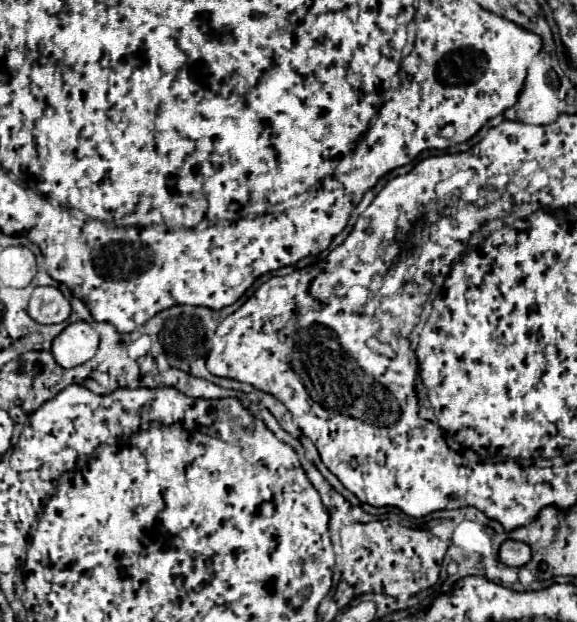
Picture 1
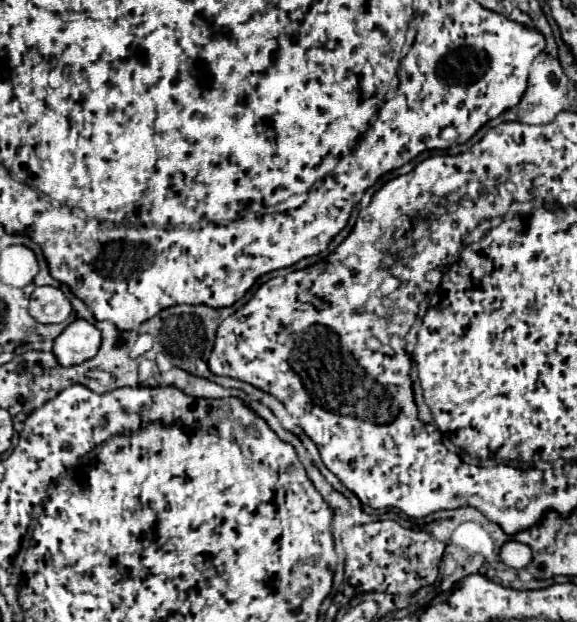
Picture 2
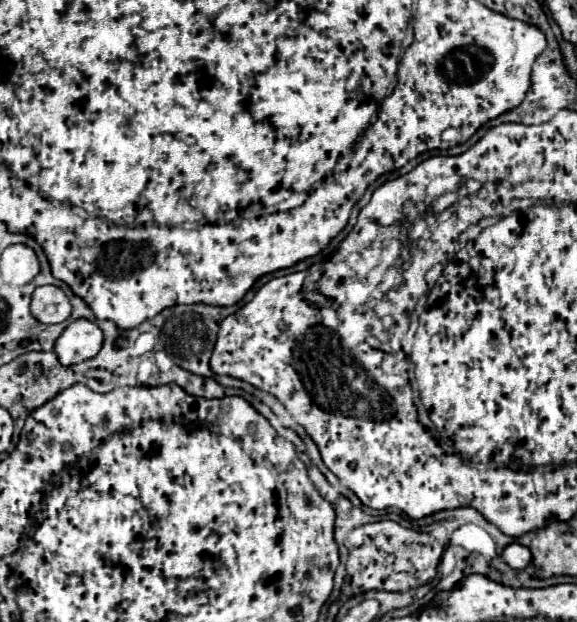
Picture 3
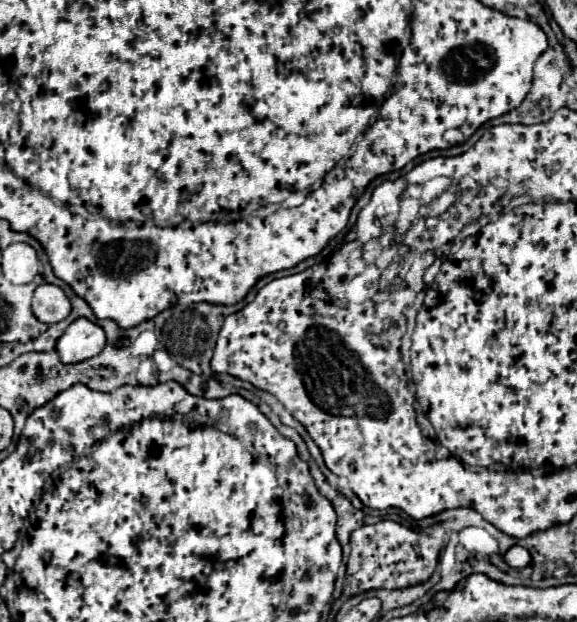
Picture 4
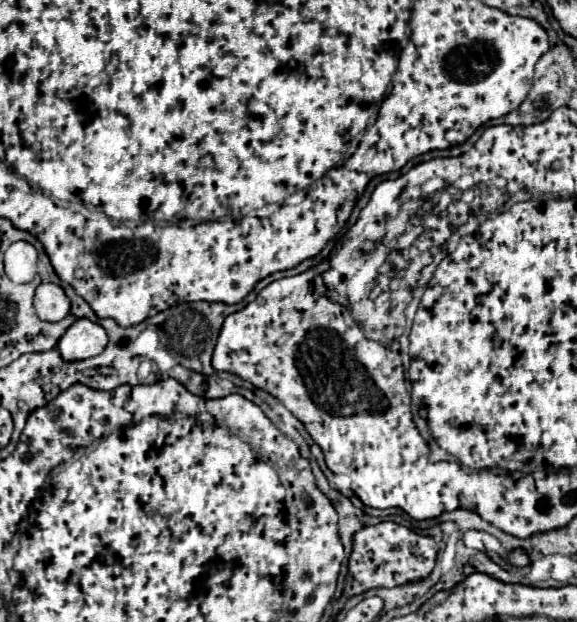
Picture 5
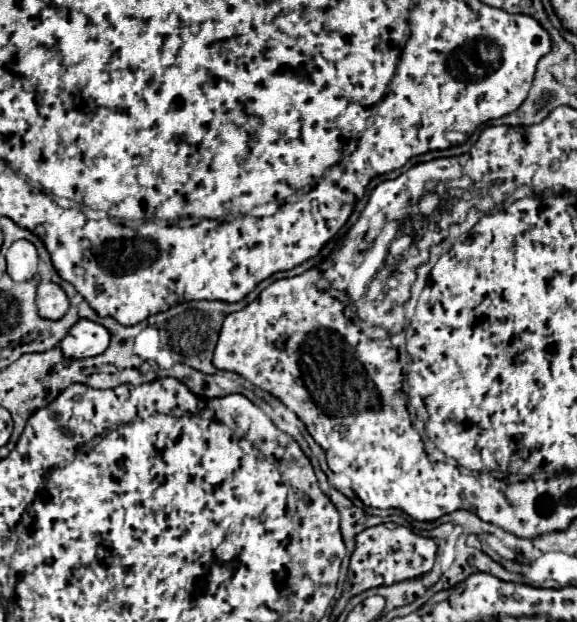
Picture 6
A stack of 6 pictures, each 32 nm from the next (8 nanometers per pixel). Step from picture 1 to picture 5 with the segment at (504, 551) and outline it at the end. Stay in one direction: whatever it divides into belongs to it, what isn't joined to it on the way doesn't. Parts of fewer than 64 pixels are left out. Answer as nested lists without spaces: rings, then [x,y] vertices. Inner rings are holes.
[[[514,548],[510,554],[508,554],[508,564],[512,564],[512,566],[526,566],[526,564],[530,564],[530,558],[528,558],[528,554],[522,550],[522,548]]]

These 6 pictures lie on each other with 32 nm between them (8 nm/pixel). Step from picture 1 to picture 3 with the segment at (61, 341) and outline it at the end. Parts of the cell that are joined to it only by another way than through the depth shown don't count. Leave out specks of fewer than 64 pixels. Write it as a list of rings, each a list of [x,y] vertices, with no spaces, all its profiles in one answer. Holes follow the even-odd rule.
[[[84,318],[74,320],[54,344],[54,352],[62,366],[80,364],[88,358],[94,358],[100,348],[102,330]]]

